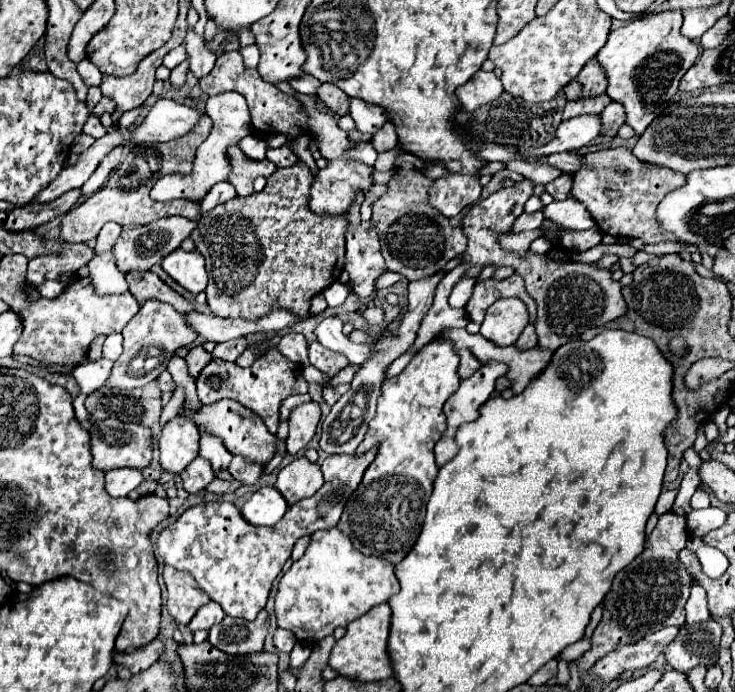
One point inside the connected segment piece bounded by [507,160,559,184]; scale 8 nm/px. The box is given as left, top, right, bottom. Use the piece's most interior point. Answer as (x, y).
(540, 173)

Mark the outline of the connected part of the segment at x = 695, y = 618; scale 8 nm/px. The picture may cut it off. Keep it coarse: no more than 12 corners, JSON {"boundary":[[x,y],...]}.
{"boundary":[[693,582],[687,600],[687,626],[707,622],[707,596]]}

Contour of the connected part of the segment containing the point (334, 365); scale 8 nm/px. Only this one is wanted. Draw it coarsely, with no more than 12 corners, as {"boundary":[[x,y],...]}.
{"boundary":[[309,344],[309,362],[317,370],[335,376],[349,364],[345,356]]}

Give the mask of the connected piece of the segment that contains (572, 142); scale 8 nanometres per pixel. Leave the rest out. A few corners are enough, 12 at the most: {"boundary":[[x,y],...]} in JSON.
{"boundary":[[601,114],[563,120],[543,148],[525,156],[547,156],[587,146],[601,132]]}

